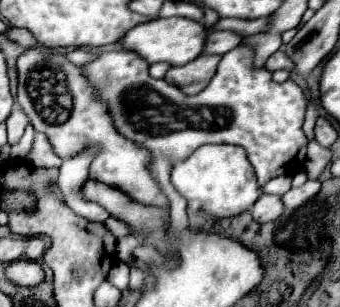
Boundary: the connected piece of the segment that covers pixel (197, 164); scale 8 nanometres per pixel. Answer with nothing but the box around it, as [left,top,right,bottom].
[171,144,261,218]

